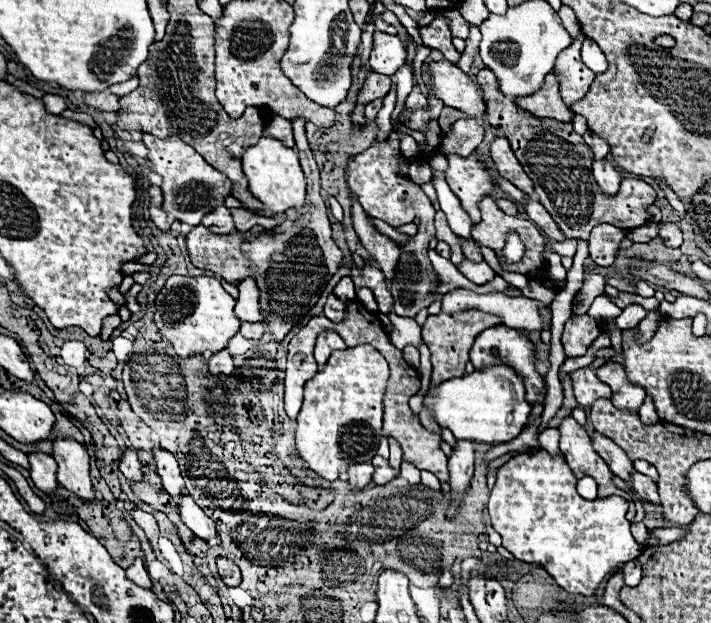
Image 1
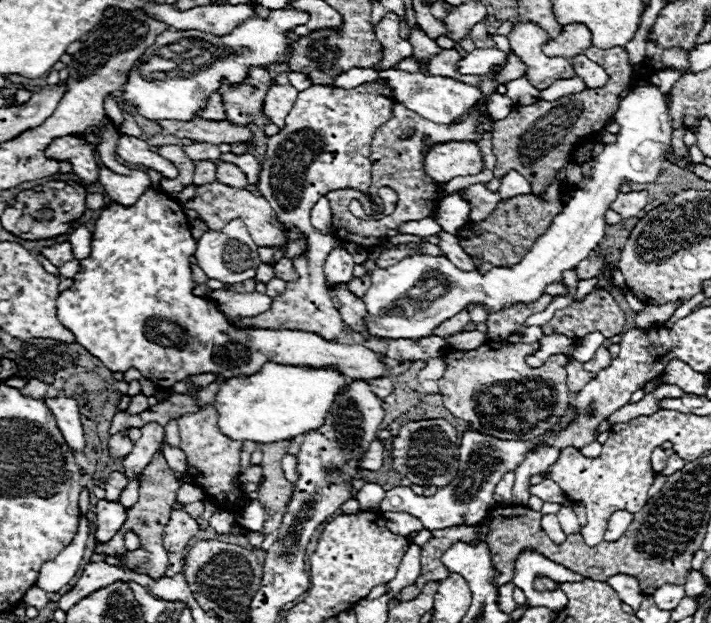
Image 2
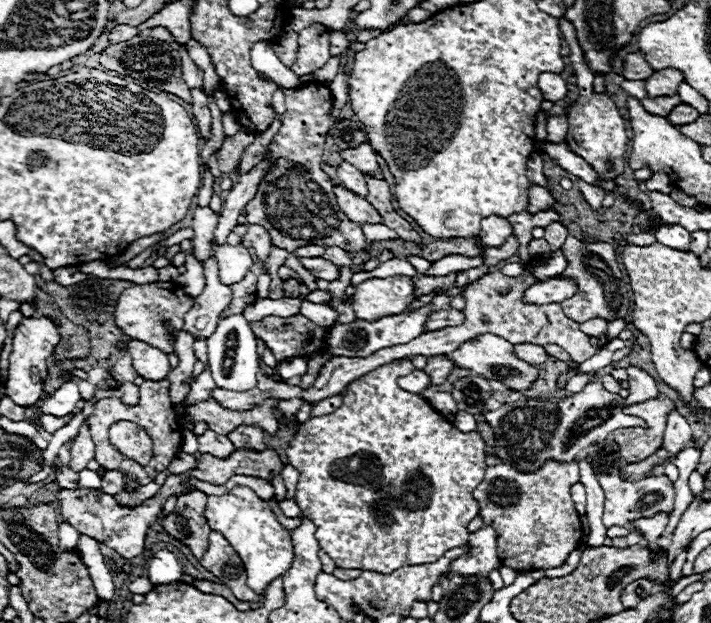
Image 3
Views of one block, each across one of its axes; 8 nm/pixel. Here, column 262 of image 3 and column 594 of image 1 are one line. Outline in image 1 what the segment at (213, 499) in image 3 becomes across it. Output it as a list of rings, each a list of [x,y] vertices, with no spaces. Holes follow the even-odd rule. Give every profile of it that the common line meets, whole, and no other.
[[[546,450],[524,452],[508,460],[500,470],[490,494],[488,512],[492,528],[502,536],[502,546],[518,560],[542,566],[566,592],[594,596],[604,576],[618,564],[640,556],[640,544],[630,534],[630,522],[624,518],[628,502],[620,496],[584,500],[576,492],[576,478],[562,458],[552,458]]]

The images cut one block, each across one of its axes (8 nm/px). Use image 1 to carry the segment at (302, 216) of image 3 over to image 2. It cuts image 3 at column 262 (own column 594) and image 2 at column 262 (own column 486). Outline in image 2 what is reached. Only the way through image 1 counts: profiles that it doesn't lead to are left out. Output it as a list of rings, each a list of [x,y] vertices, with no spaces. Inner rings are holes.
[[[254,68],[250,72],[248,84],[244,86],[238,86],[238,88],[222,86],[220,94],[224,96],[228,120],[238,126],[250,126],[258,118],[266,120],[264,118],[264,98],[270,86],[272,86],[272,76],[264,68]]]

